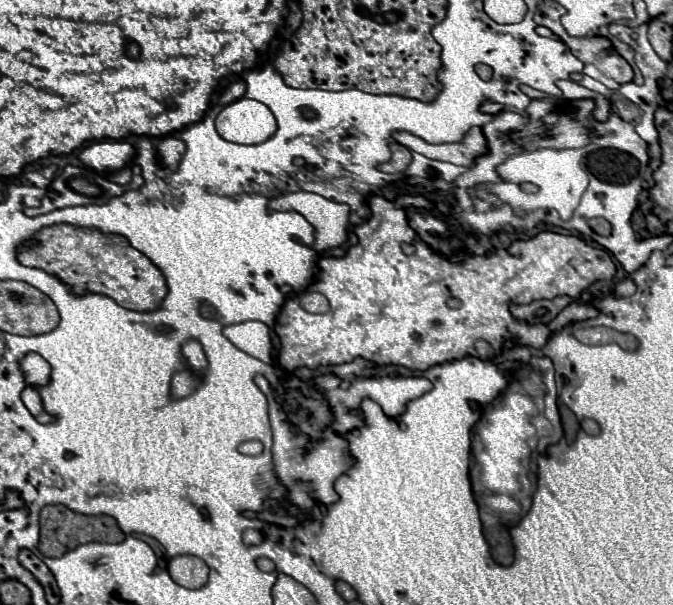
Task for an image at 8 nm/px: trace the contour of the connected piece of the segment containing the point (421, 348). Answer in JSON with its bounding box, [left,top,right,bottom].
[276,195,616,371]

